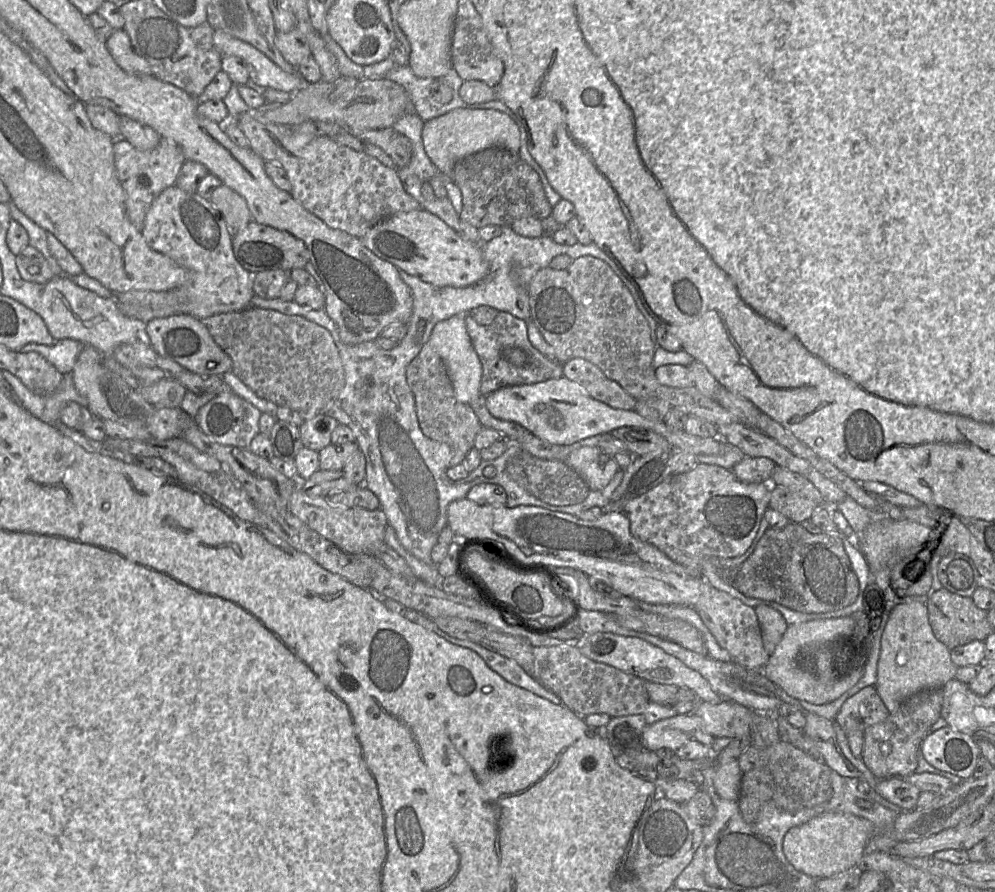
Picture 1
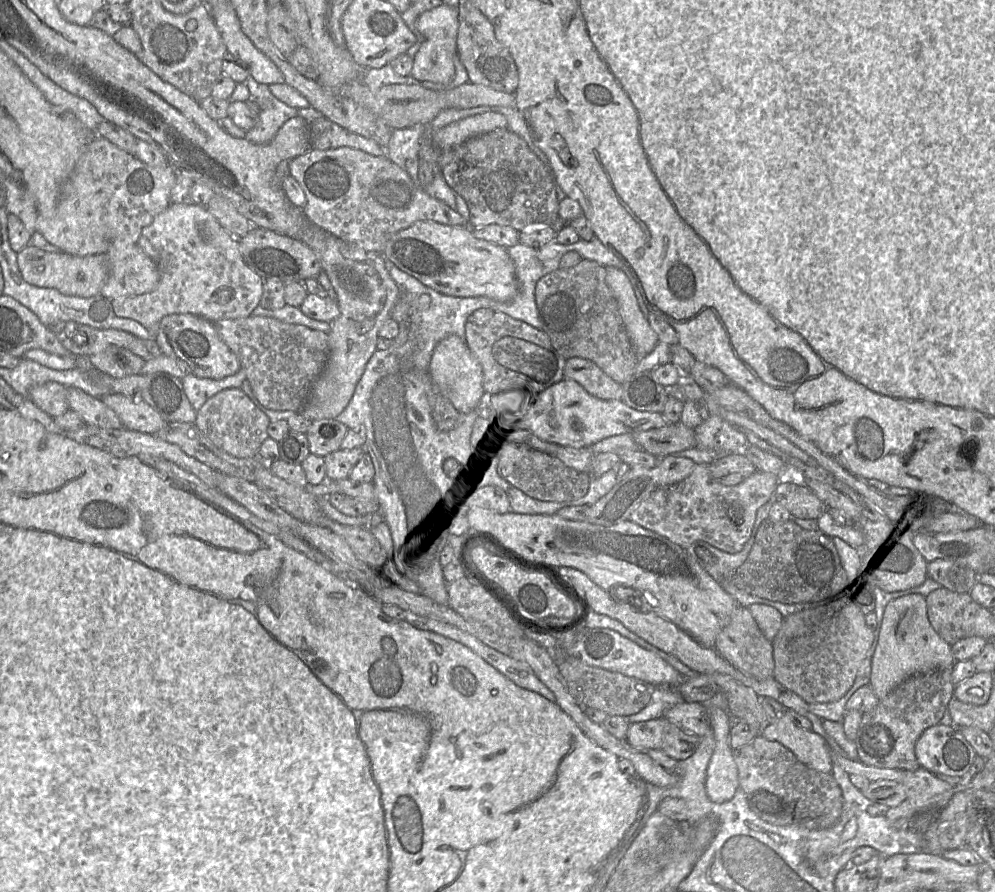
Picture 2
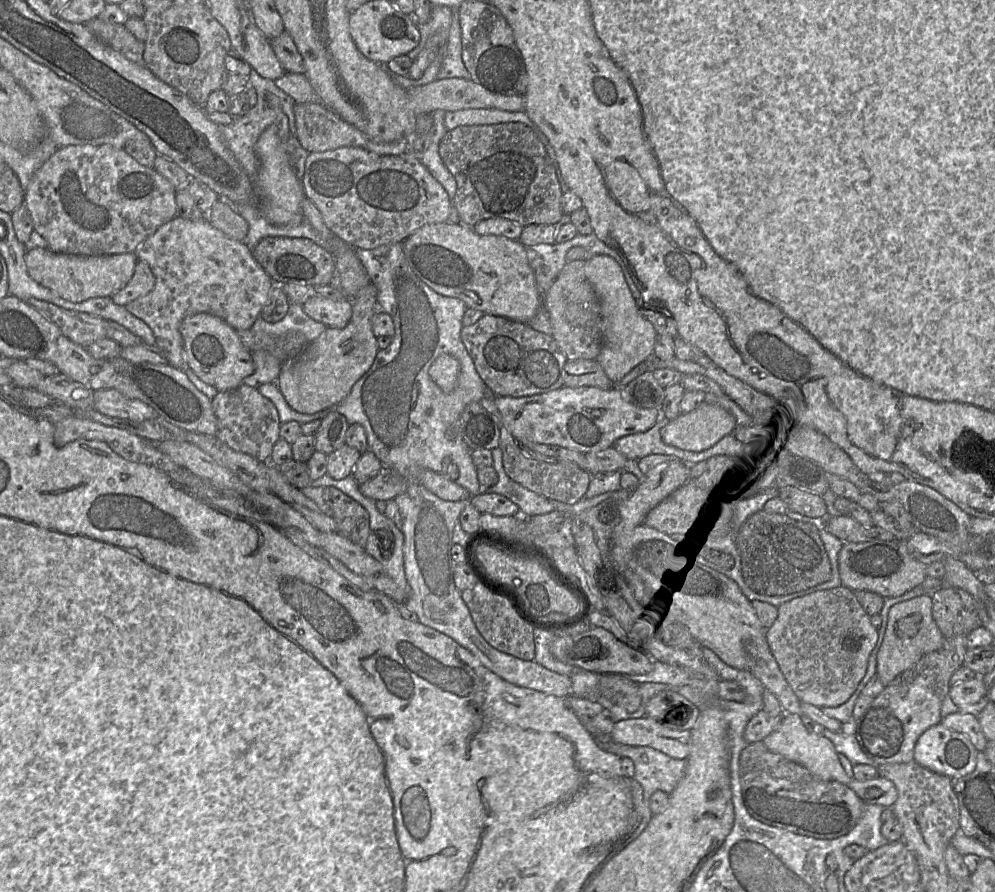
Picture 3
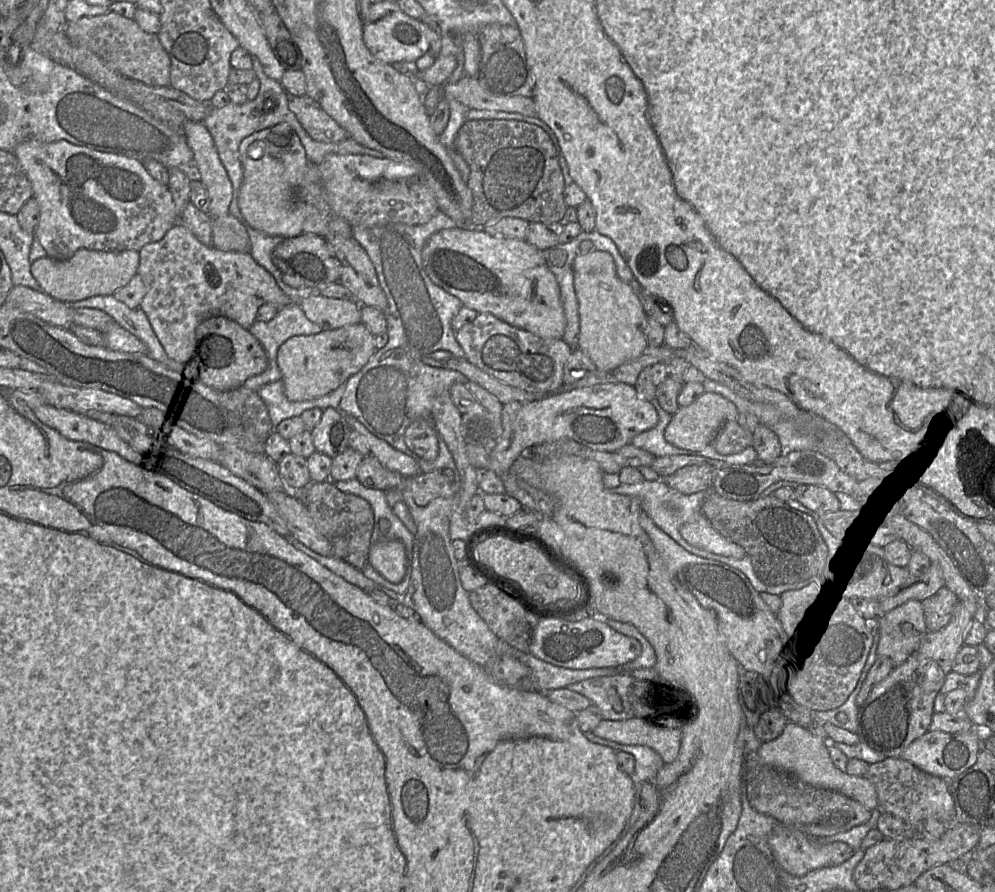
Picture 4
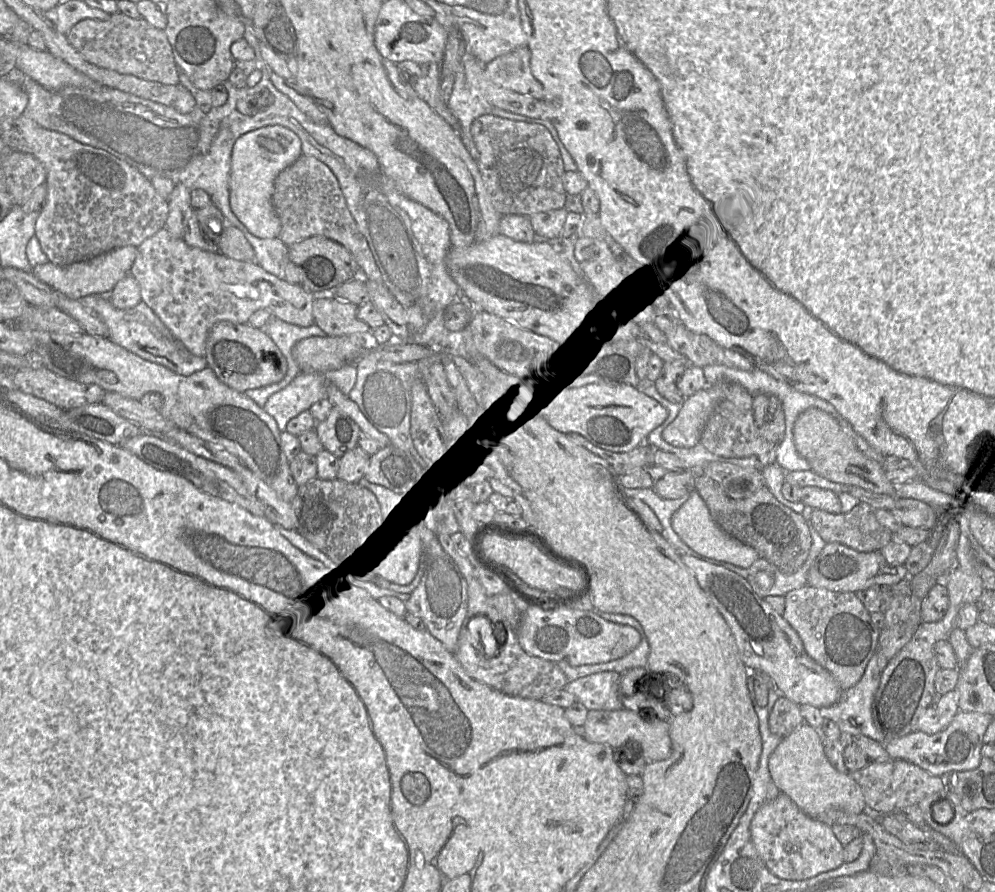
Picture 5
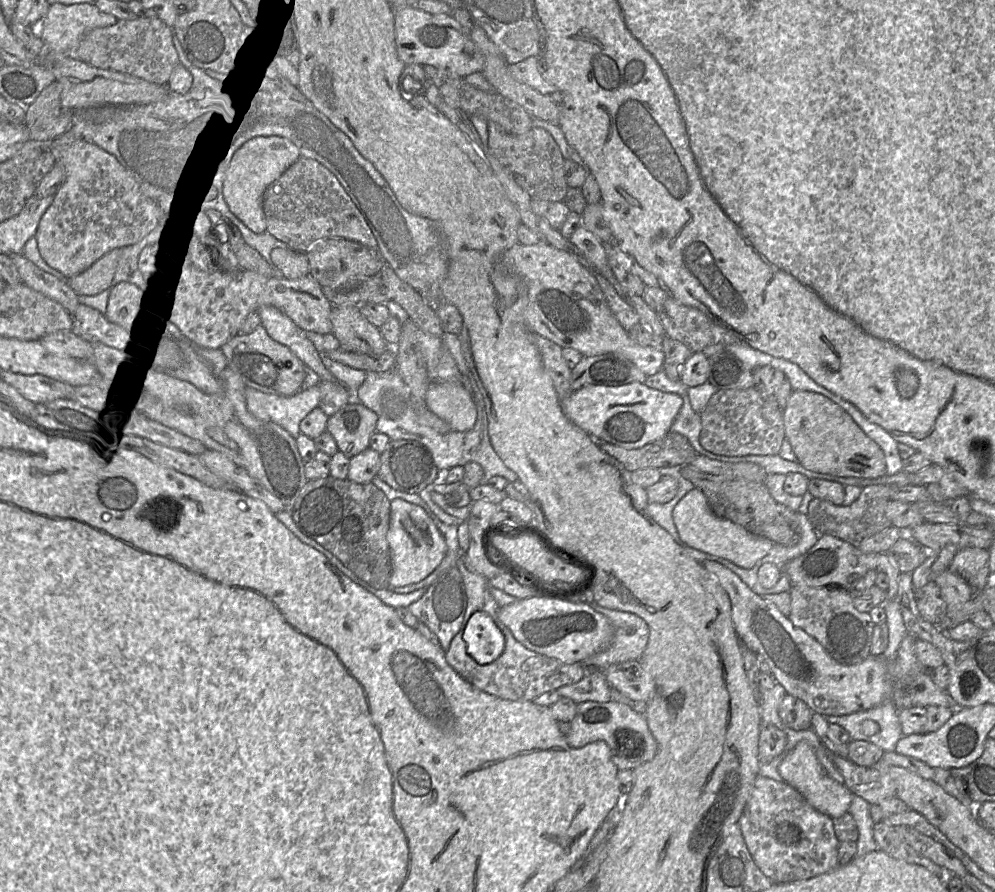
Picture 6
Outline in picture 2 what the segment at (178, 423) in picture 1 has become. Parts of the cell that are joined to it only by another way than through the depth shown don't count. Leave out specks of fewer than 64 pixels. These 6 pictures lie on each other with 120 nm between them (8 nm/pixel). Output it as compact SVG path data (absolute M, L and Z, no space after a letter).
M108 394L101 398L122 422L124 428L146 434L156 434L167 423L148 403L123 394Z

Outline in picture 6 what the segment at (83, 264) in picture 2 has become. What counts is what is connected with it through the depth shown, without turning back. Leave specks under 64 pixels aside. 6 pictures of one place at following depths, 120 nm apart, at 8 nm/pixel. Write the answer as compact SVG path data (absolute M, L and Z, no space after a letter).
M114 249L103 255L88 269L65 281L80 295L96 295L112 287L122 249Z

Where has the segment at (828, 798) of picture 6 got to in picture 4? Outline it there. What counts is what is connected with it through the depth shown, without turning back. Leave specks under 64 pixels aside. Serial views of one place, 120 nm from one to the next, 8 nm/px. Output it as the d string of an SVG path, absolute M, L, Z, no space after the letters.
M789 720L777 738L760 744L758 754L768 765L810 786L837 791L870 811L878 808L877 793L872 782L865 776L853 776L838 769L830 758L826 739L814 733L808 725Z

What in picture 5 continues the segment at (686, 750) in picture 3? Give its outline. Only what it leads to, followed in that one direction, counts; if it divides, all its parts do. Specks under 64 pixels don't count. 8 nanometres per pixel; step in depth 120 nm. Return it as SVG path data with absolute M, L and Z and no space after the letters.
M624 707L612 711L588 710L583 727L584 739L587 741L608 744L613 749L635 745L635 752L643 756L646 762L665 760L671 754L668 722L659 720L650 713L639 713Z

